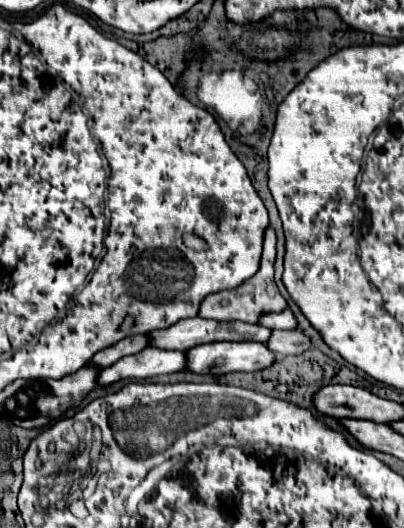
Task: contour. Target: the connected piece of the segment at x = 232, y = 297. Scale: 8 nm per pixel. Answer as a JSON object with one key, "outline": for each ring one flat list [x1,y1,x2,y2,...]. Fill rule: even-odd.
{"outline":[[267,228,259,272,253,278,249,278,247,282,243,282,241,286,233,288,233,290,209,294,199,308,199,316,201,318,213,318,213,320,225,320,225,322,233,322,233,320,259,322,259,318,265,316,265,314,285,310,287,300,281,296,281,292,279,292,279,288,273,280,273,262,275,262,275,232,273,232,273,228]]}

